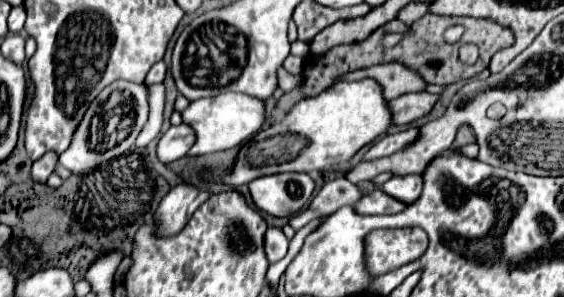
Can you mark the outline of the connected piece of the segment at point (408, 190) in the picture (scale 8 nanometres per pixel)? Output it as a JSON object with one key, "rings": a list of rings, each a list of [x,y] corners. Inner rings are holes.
{"rings":[[[410,174],[410,176],[390,178],[386,184],[382,184],[382,190],[394,198],[400,198],[400,202],[404,204],[412,204],[412,200],[420,198],[422,186],[424,186],[422,176]]]}

